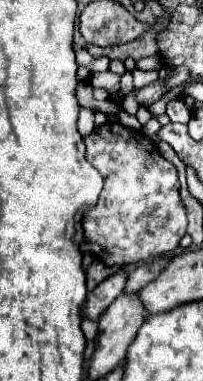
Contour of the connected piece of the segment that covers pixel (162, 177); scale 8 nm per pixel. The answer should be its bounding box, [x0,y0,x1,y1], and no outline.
[81,123,187,267]

